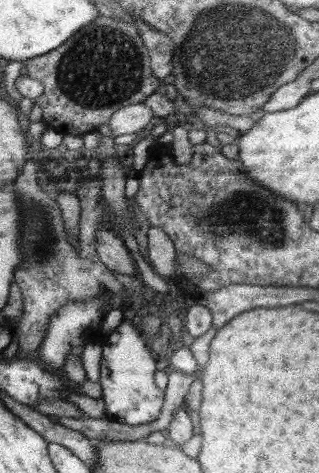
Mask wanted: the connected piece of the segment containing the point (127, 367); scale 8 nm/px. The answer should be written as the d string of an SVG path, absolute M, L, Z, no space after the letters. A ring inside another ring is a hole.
M128 320L122 323L102 341L100 379L102 399L105 403L106 418L110 421L143 427L160 415L165 392L154 382L156 359L141 331Z

